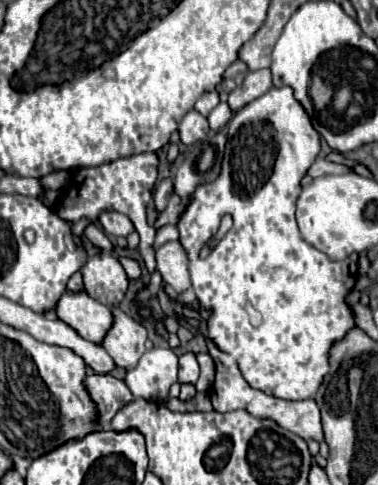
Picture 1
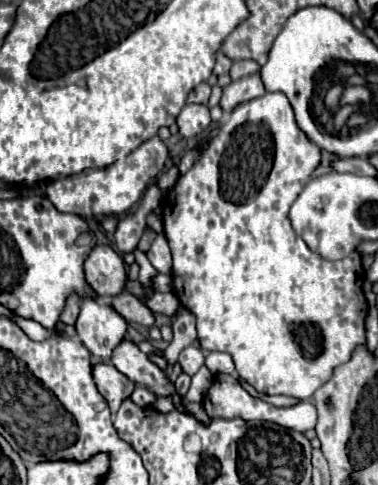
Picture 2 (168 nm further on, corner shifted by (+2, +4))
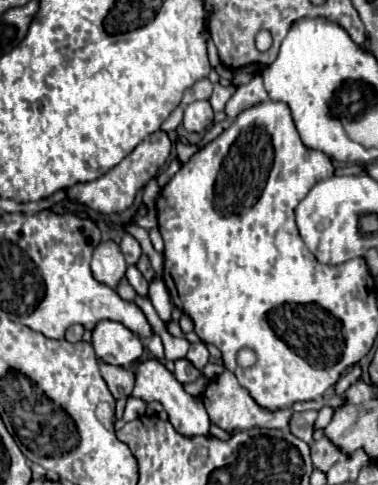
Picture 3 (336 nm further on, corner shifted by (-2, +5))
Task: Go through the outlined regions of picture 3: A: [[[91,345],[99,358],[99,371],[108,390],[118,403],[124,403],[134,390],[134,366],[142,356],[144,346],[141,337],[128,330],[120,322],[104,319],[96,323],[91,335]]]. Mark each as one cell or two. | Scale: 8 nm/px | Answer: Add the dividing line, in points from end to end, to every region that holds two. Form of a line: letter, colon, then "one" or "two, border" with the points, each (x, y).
A: two, border (100, 361), (117, 365), (133, 368)

